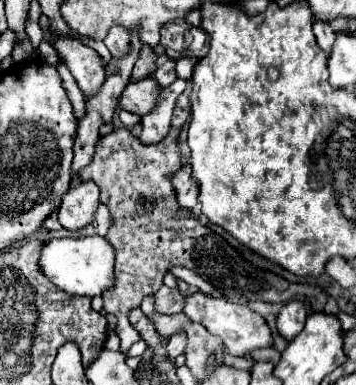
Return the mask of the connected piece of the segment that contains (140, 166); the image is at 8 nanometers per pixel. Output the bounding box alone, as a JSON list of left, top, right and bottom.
[79,124,329,352]

